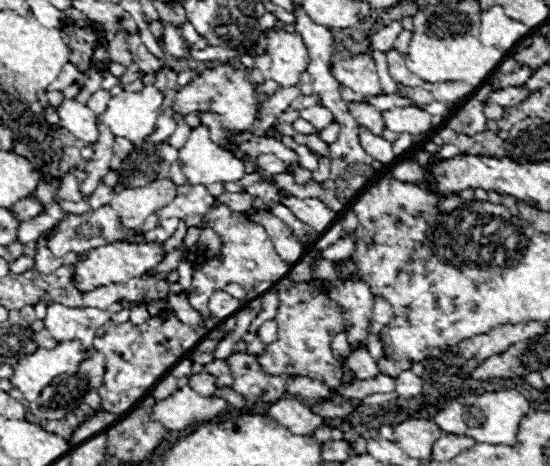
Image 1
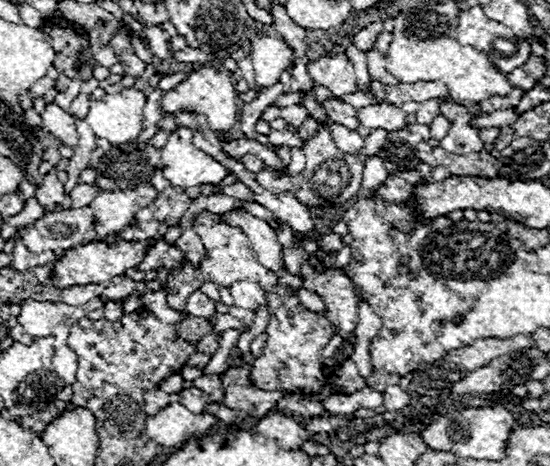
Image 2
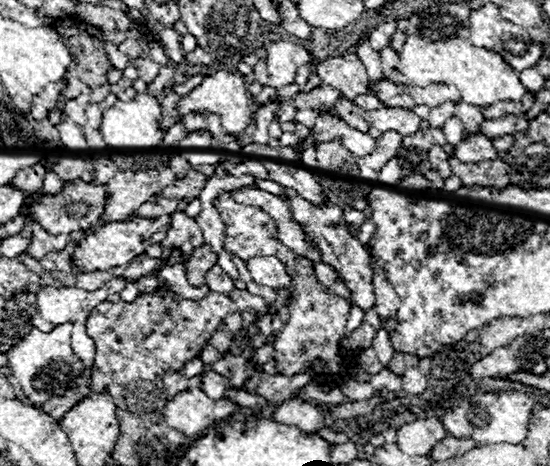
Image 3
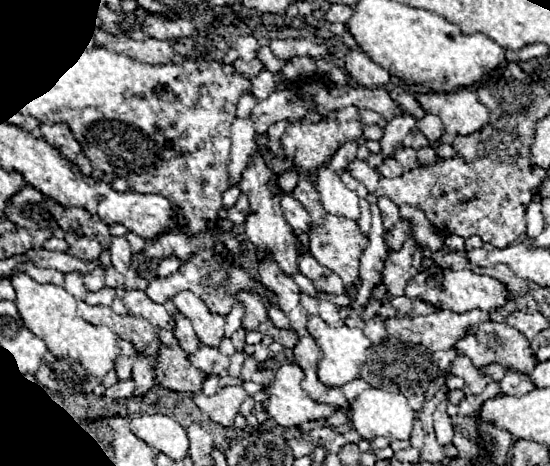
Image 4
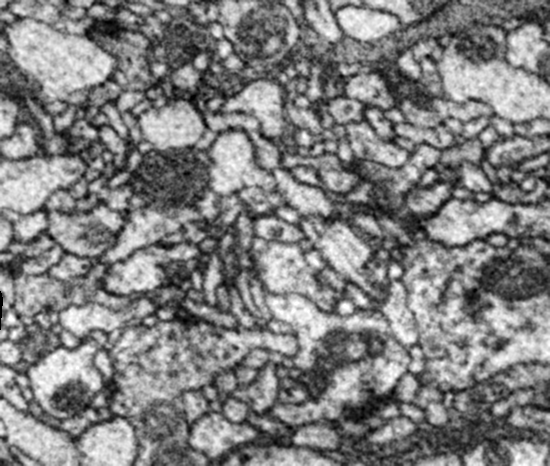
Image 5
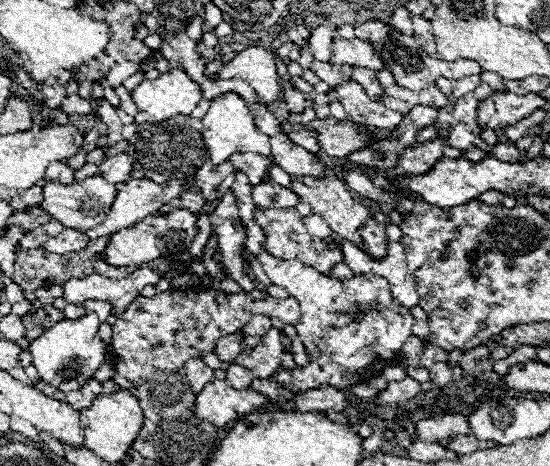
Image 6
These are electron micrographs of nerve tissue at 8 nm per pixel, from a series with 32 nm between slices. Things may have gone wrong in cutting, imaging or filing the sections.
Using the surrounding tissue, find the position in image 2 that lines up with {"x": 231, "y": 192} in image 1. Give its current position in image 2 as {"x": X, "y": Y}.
{"x": 211, "y": 194}

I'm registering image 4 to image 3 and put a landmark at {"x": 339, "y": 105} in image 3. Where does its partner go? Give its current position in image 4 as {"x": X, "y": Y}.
{"x": 190, "y": 344}

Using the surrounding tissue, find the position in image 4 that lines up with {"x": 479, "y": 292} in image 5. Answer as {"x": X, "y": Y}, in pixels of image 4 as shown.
{"x": 160, "y": 144}

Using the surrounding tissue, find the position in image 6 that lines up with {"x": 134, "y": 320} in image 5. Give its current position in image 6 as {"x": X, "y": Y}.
{"x": 135, "y": 291}

